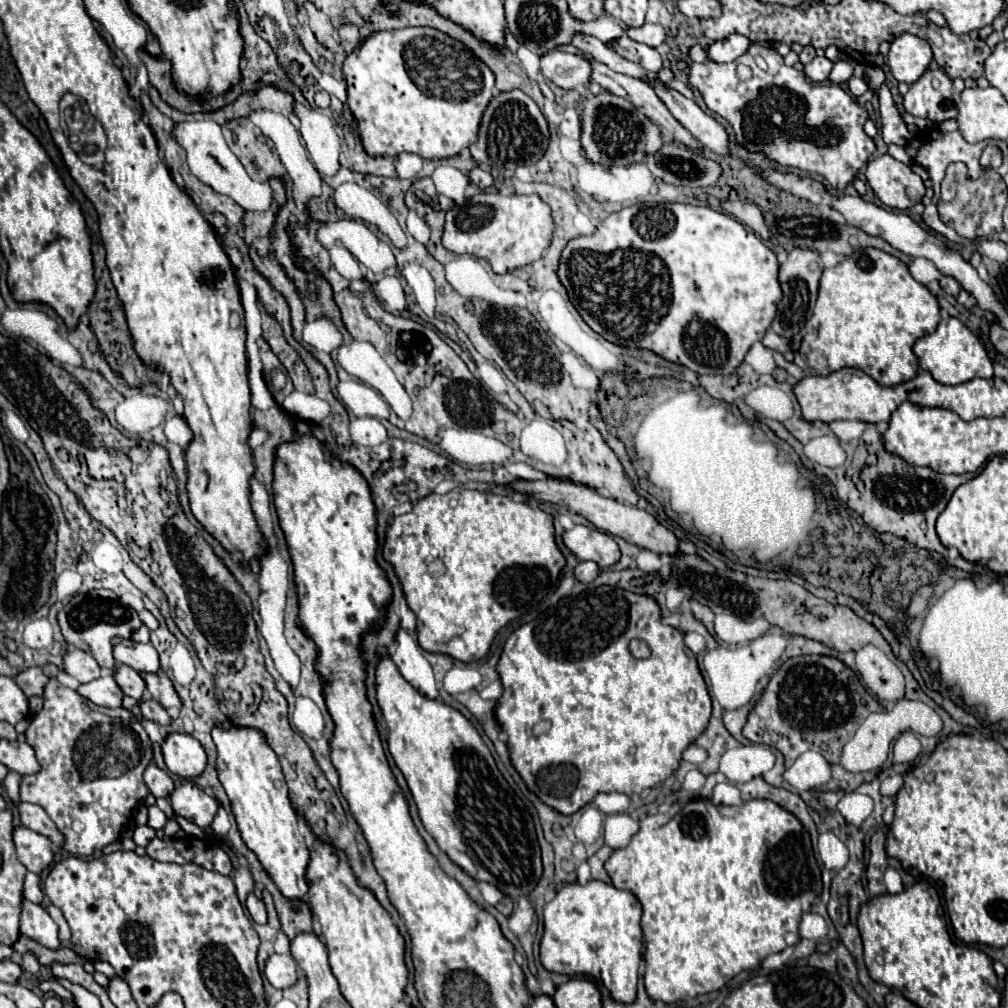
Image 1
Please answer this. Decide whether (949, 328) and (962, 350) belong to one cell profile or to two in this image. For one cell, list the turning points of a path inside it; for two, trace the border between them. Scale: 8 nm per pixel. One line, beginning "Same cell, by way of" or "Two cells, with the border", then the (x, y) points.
Same cell, by way of (952, 340)

